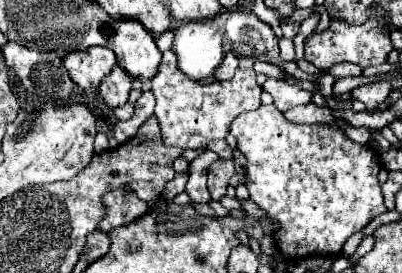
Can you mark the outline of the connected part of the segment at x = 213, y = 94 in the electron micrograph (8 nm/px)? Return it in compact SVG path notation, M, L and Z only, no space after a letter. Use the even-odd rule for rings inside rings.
M172 50L164 52L158 74L152 80L152 92L156 96L156 118L162 128L162 140L166 146L204 150L210 140L226 138L230 132L230 122L242 112L256 110L260 102L262 88L256 82L256 72L252 68L238 68L232 80L200 84L198 80L186 78L176 66L176 56Z

